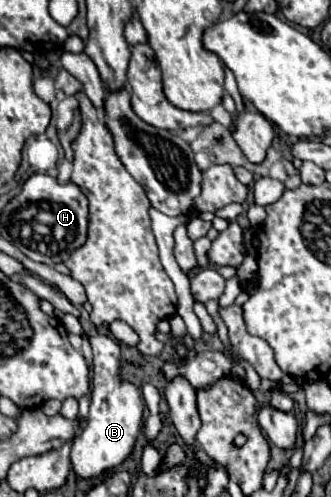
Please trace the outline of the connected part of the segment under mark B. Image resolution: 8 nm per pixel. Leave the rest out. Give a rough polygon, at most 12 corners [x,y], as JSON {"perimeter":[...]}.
{"perimeter":[[90,338],[94,390],[72,470],[120,466],[142,426],[144,400],[120,382],[120,346]]}

